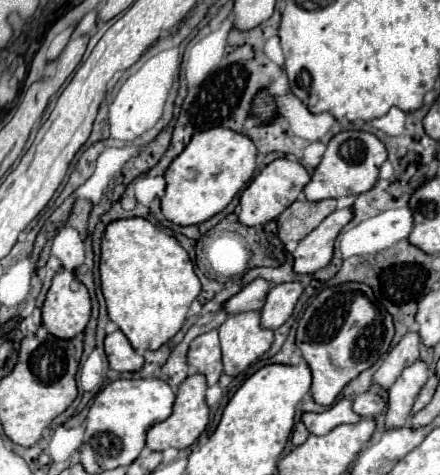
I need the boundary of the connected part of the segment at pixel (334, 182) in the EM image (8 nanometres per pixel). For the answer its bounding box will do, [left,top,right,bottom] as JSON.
[304,130,386,202]

